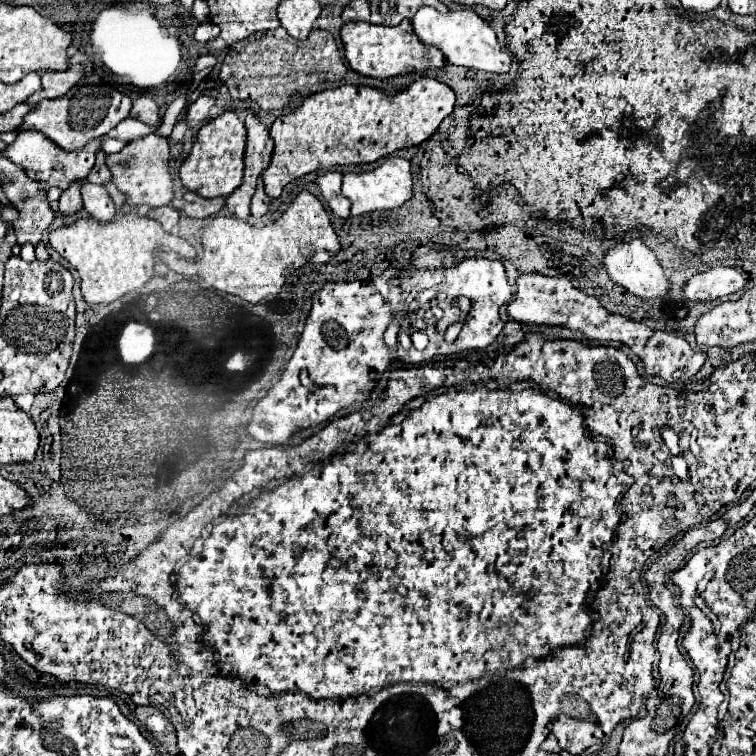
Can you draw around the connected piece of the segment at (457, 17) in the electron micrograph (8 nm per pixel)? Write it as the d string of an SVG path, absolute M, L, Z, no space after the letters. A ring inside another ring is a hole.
M423 6L413 16L413 28L417 38L425 46L437 46L443 52L445 60L453 66L463 66L463 68L483 70L493 74L507 74L511 70L511 54L501 50L493 28L481 16L477 16L471 8L437 12L435 8Z

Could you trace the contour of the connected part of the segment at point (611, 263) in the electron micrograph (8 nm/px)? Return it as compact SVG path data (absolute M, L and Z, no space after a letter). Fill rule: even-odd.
M625 238L623 244L617 244L615 248L611 248L605 258L603 258L603 266L607 270L607 274L621 284L627 292L643 298L643 300L655 300L655 298L667 298L667 294L671 292L671 282L665 276L665 270L661 268L659 260L655 258L655 254L643 244L643 240L639 238Z

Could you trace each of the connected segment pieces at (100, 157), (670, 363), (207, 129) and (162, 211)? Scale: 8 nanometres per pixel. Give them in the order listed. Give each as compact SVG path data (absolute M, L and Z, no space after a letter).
M97 152L97 162L95 162L93 170L89 172L87 182L93 182L93 184L107 184L107 182L111 182L111 172L109 172L109 168L105 164L105 154Z
M523 274L517 278L517 294L507 306L509 318L527 324L527 326L565 326L575 332L581 332L587 340L599 342L621 342L639 356L649 376L659 376L669 384L689 382L703 366L705 352L691 350L691 346L669 332L651 330L641 322L629 320L619 314L609 314L593 296L575 290L573 284L559 276L549 278L543 274Z
M229 110L221 116L217 116L215 120L211 120L209 124L205 124L199 130L199 136L193 144L191 154L187 156L187 160L183 162L183 166L179 170L183 186L191 192L201 194L203 198L215 198L215 196L227 198L229 194L233 194L233 190L239 188L243 182L245 140L247 140L247 132L237 116L237 112Z
M171 206L151 208L151 210L147 212L147 218L157 220L157 222L167 230L167 232L173 232L175 226L177 226L177 222L179 222L179 212L177 212L175 208L171 208Z

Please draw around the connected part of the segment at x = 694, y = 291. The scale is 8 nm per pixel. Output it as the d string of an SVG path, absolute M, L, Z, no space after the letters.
M713 266L685 284L685 296L697 302L711 302L739 292L741 288L745 288L745 284L747 276L743 276L739 270L727 266Z

